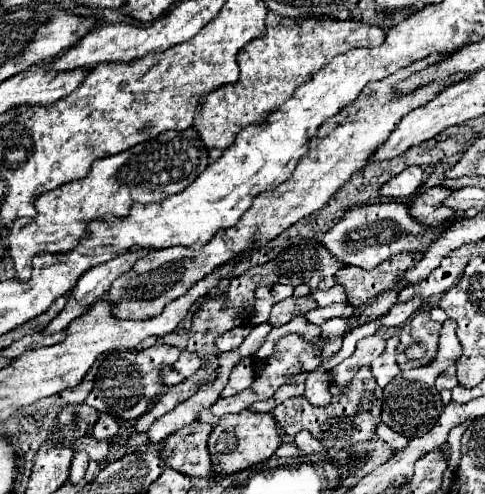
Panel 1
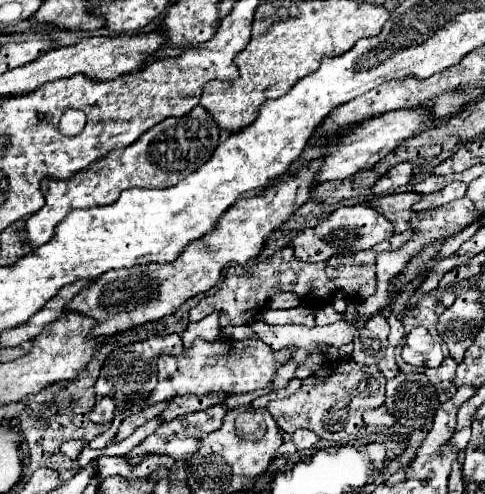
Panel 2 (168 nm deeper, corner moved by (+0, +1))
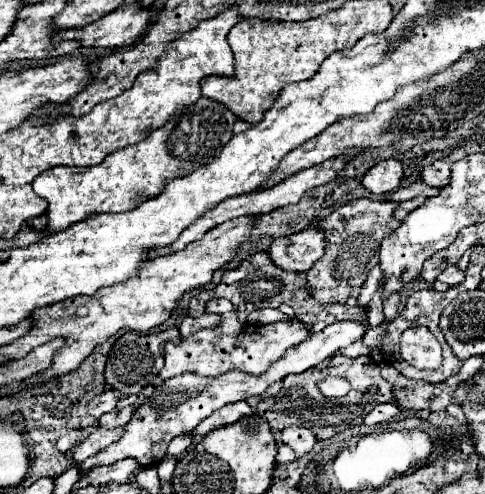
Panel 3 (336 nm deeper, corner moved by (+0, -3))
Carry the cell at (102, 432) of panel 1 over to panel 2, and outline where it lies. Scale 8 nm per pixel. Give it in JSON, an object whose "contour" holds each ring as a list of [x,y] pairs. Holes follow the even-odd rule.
{"contour":[[[104,396],[104,400],[100,400],[100,402],[96,402],[96,404],[92,406],[90,420],[92,420],[92,422],[96,422],[96,424],[106,424],[106,422],[110,422],[110,420],[112,420],[114,410],[116,410],[114,400],[112,400],[110,396]]]}

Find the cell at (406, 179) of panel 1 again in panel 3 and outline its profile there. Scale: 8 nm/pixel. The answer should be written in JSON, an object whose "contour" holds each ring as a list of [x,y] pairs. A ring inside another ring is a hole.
{"contour":[[[382,160],[378,162],[376,166],[372,166],[364,178],[362,178],[362,184],[366,190],[370,190],[372,194],[378,194],[378,196],[388,196],[390,192],[394,192],[400,182],[402,182],[402,176],[404,176],[404,170],[402,170],[402,164],[398,160]]]}

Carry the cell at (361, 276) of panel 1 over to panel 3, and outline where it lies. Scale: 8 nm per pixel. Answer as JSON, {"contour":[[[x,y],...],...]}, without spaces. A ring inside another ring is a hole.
{"contour":[[[360,198],[352,200],[338,210],[334,210],[328,218],[316,222],[320,228],[324,228],[328,246],[326,252],[316,264],[308,270],[308,290],[316,296],[320,302],[344,302],[344,298],[360,296],[360,290],[370,274],[370,270],[378,264],[378,248],[390,232],[394,232],[400,226],[400,220],[394,218],[394,210],[398,208],[398,202],[392,200],[370,200]]]}

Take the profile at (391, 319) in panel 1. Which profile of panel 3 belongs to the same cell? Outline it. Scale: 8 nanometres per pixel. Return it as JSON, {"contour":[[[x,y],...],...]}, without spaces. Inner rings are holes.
{"contour":[[[458,264],[456,266],[448,266],[436,280],[438,282],[444,282],[448,286],[456,286],[456,284],[462,284],[464,282],[464,272],[460,272]]]}

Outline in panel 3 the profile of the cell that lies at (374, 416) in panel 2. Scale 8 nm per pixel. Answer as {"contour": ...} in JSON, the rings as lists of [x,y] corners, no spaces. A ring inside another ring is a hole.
{"contour":[[[386,402],[386,404],[378,404],[372,412],[366,414],[364,418],[364,424],[368,426],[376,426],[376,424],[382,424],[382,422],[388,422],[392,420],[396,414],[400,412],[400,408],[394,404],[394,402]]]}

